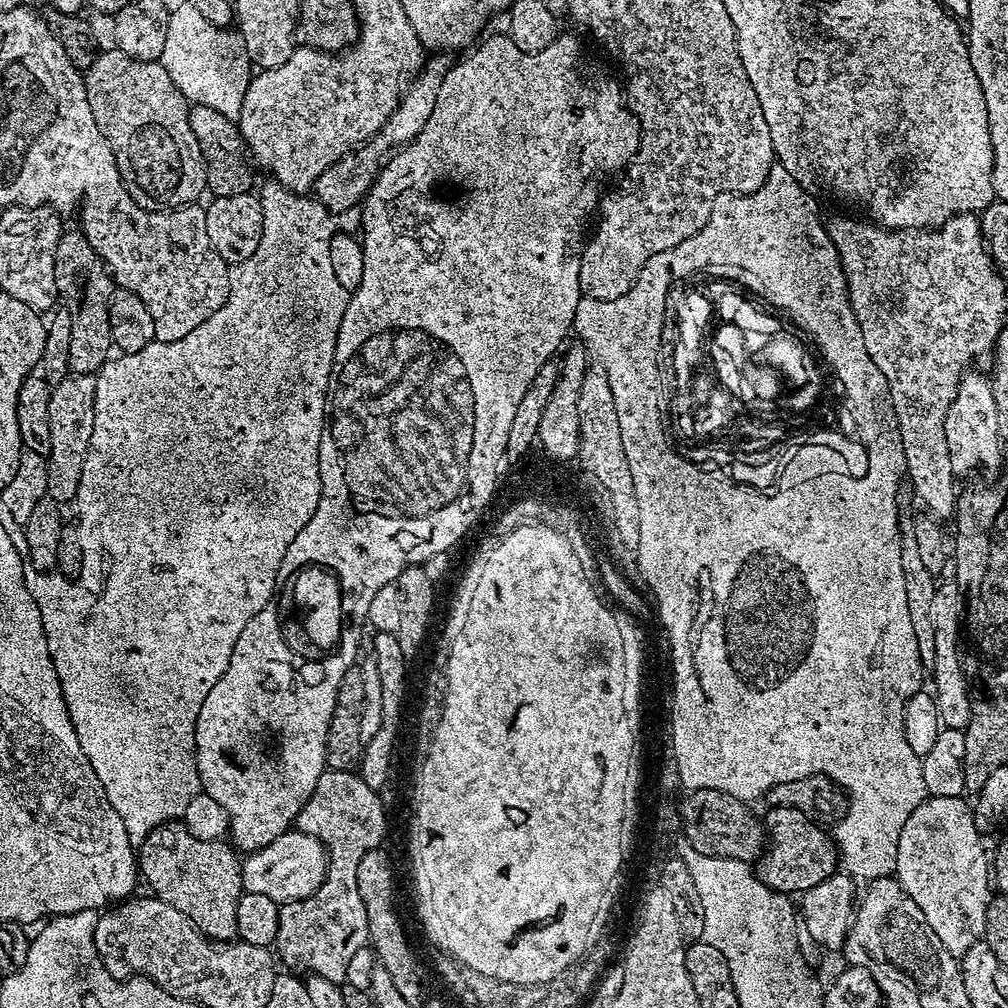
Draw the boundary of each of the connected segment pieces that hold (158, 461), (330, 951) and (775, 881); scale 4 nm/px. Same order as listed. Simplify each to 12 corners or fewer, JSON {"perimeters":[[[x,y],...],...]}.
{"perimeters":[[[275,182],[95,373],[80,577],[26,590],[132,842],[318,510],[361,227]],[[325,770],[295,827],[324,843],[310,898],[279,905],[274,948],[345,983],[369,943],[358,862],[386,807],[356,772]],[[767,809],[754,874],[777,894],[837,875],[838,848],[801,810]]]}

